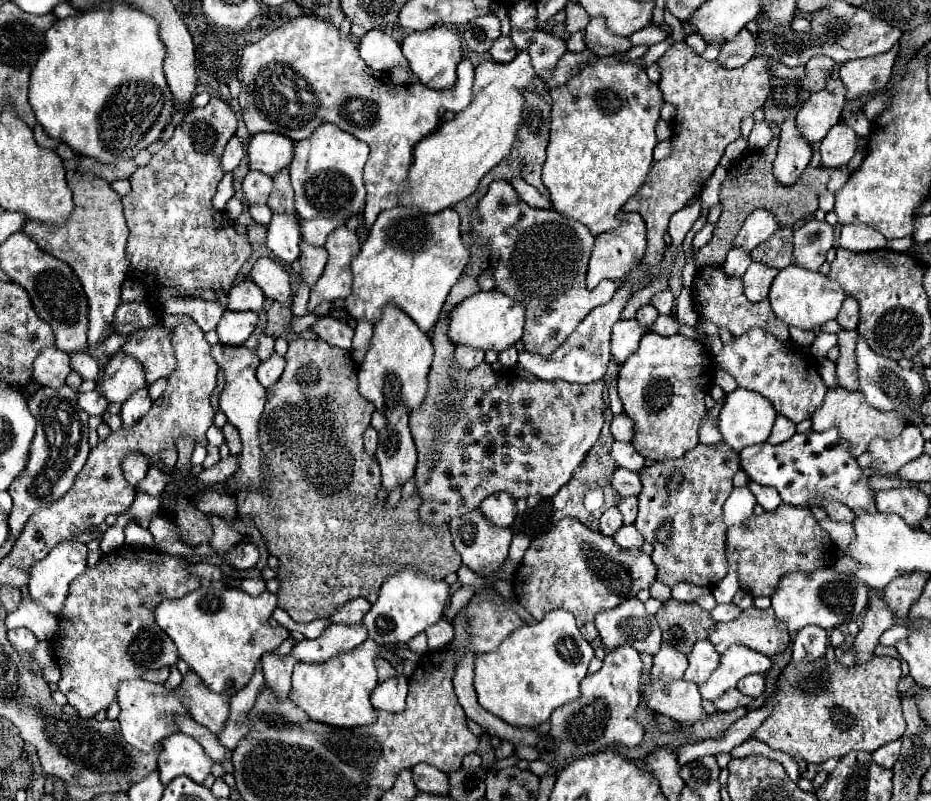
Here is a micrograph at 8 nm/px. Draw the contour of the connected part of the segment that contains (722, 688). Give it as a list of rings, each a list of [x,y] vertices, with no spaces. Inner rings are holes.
[[[732,645],[720,657],[718,669],[708,677],[706,683],[698,685],[704,699],[714,701],[728,689],[734,689],[736,683],[750,673],[764,673],[772,667],[772,657],[752,651],[744,645]]]

